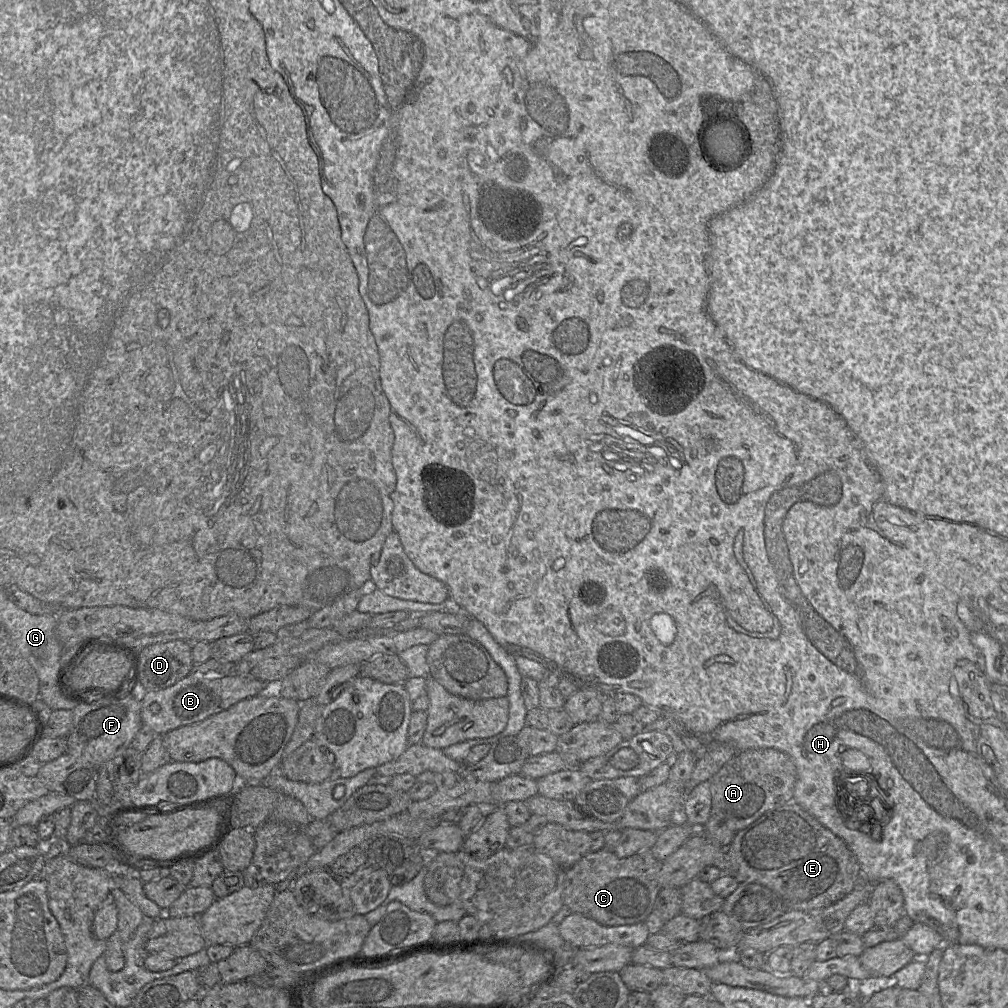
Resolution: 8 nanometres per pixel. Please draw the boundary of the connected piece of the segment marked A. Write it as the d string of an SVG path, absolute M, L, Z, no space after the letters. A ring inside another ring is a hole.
M774 748L750 749L737 752L709 781L712 795L711 815L716 813L723 817L728 827L736 833L751 825L766 812L793 802L797 770L790 756L782 751Z

